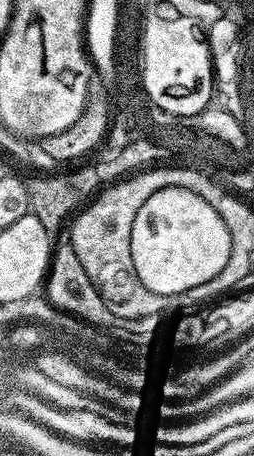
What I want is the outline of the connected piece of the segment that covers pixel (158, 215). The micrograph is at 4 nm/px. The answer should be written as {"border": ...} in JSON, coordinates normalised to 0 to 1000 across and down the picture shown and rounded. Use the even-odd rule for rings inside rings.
{"border":[[[717,417],[598,428],[606,434],[575,443],[575,461],[528,487],[528,575],[543,575],[543,601],[606,636],[732,636],[732,627],[862,599],[898,579],[906,511],[850,456],[819,439],[780,443],[764,425],[717,425]]]}

